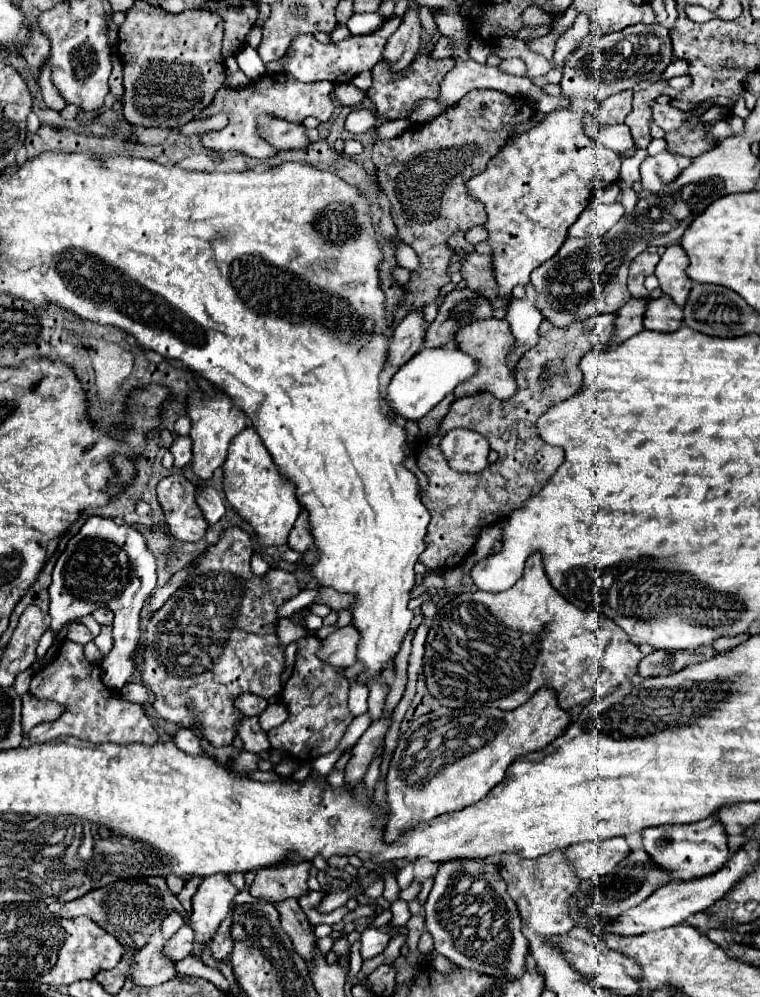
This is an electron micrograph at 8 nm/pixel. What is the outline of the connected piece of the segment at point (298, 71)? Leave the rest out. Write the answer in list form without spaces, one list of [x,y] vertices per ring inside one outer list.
[[[390,17],[376,31],[358,37],[350,35],[340,43],[318,43],[312,35],[298,35],[290,45],[292,51],[288,53],[284,71],[304,83],[316,83],[316,81],[330,81],[334,85],[350,83],[358,73],[372,69],[382,59],[384,45],[388,37],[398,29],[400,23],[402,23],[400,17]]]

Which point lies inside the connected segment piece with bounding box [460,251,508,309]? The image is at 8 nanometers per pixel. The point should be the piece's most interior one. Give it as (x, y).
(476, 270)

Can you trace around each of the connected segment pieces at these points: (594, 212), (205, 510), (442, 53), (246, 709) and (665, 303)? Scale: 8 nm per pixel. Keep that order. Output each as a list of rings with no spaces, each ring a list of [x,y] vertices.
[[[592,201],[582,215],[578,217],[578,221],[568,229],[568,237],[588,237],[588,235],[602,235],[606,233],[612,225],[616,225],[622,219],[622,205],[610,203],[604,205],[600,201]]]
[[[198,487],[196,491],[196,503],[202,511],[202,517],[208,525],[216,523],[224,515],[224,503],[222,497],[212,489],[212,487]]]
[[[440,37],[440,39],[436,41],[434,49],[432,49],[432,57],[434,57],[434,59],[440,59],[440,57],[450,57],[450,53],[452,53],[452,45],[448,43],[448,39]]]
[[[244,693],[236,699],[236,707],[246,715],[260,715],[266,707],[266,699],[252,695],[252,693]]]
[[[666,295],[652,299],[644,313],[644,329],[658,333],[672,333],[682,327],[682,309],[674,305]]]

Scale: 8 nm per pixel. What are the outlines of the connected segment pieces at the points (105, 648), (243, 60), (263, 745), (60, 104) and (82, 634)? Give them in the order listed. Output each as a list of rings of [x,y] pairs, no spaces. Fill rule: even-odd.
[[[102,625],[102,633],[94,639],[94,643],[100,649],[100,655],[104,659],[112,649],[112,625]]]
[[[246,45],[238,55],[236,55],[236,61],[238,61],[238,67],[246,73],[248,79],[256,81],[260,77],[266,75],[266,65],[262,63],[262,59],[258,57],[256,49],[252,49],[250,45]]]
[[[258,717],[242,719],[242,723],[238,725],[236,735],[244,741],[244,749],[246,751],[260,753],[260,751],[268,751],[270,749],[270,741],[266,737],[266,731],[262,731],[260,725],[258,725]]]
[[[48,63],[42,67],[42,75],[40,75],[40,79],[38,79],[38,85],[40,85],[40,89],[42,89],[44,103],[46,103],[50,109],[62,111],[62,109],[66,107],[66,101],[56,93],[56,89],[54,89],[54,85],[52,85],[52,81],[50,81],[50,65],[48,65]]]
[[[72,623],[72,625],[68,625],[66,637],[68,637],[70,641],[74,641],[74,643],[80,643],[80,645],[86,645],[86,643],[92,641],[92,635],[90,635],[88,627],[82,625],[82,623]]]

